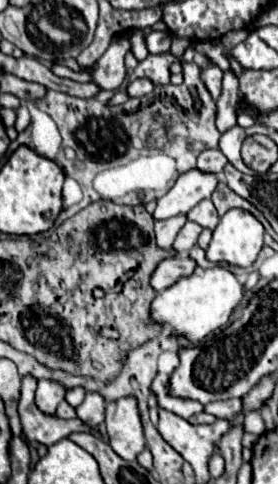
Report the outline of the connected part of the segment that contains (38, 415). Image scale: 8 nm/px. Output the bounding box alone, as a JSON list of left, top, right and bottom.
[19,376,101,446]

